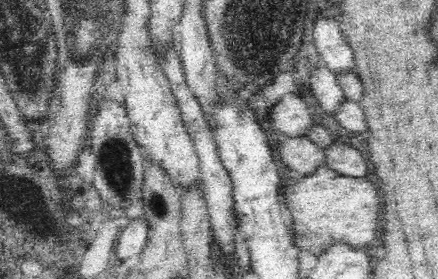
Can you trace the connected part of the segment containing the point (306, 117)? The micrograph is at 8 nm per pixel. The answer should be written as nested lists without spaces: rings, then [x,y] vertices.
[[[286,94],[269,112],[270,128],[280,137],[299,137],[308,134],[314,116],[299,94]]]

